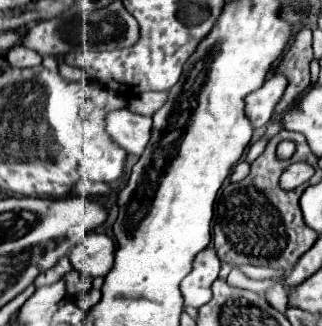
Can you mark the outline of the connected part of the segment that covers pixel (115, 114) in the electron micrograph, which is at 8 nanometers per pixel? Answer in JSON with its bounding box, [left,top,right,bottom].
[106,109,152,155]

